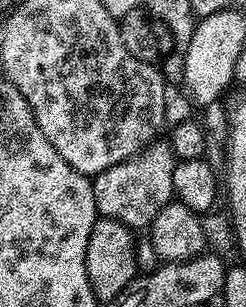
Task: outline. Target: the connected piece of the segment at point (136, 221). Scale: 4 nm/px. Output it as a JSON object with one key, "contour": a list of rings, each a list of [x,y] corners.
{"contour":[[[158,140],[139,155],[100,172],[92,180],[97,213],[119,220],[133,230],[147,229],[158,212],[173,201],[173,172],[176,161],[167,141]]]}

